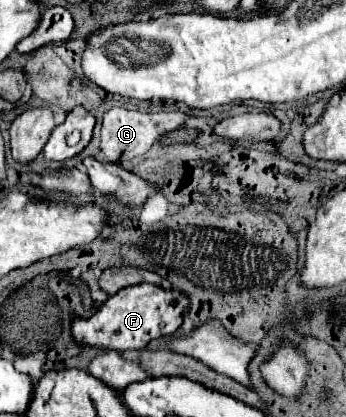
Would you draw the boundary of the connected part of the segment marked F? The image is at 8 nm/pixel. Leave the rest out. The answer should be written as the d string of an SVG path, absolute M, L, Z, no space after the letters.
M136 284L110 296L102 308L90 318L70 318L72 338L80 346L94 346L102 350L142 350L150 340L170 336L182 326L182 314L188 308L188 298L178 290L164 290L154 284Z

